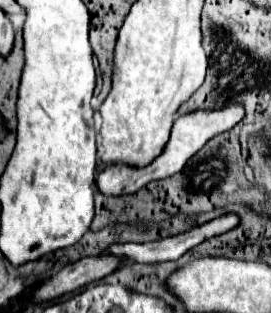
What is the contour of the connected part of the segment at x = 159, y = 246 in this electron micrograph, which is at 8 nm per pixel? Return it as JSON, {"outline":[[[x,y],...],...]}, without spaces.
{"outline":[[[225,213],[221,217],[215,217],[203,225],[197,225],[189,231],[183,231],[173,237],[165,237],[151,243],[125,243],[125,245],[113,245],[107,249],[111,255],[127,257],[133,263],[161,263],[161,261],[175,261],[181,255],[185,255],[189,249],[197,247],[199,243],[221,235],[235,225],[239,225],[241,219],[235,213]]]}

